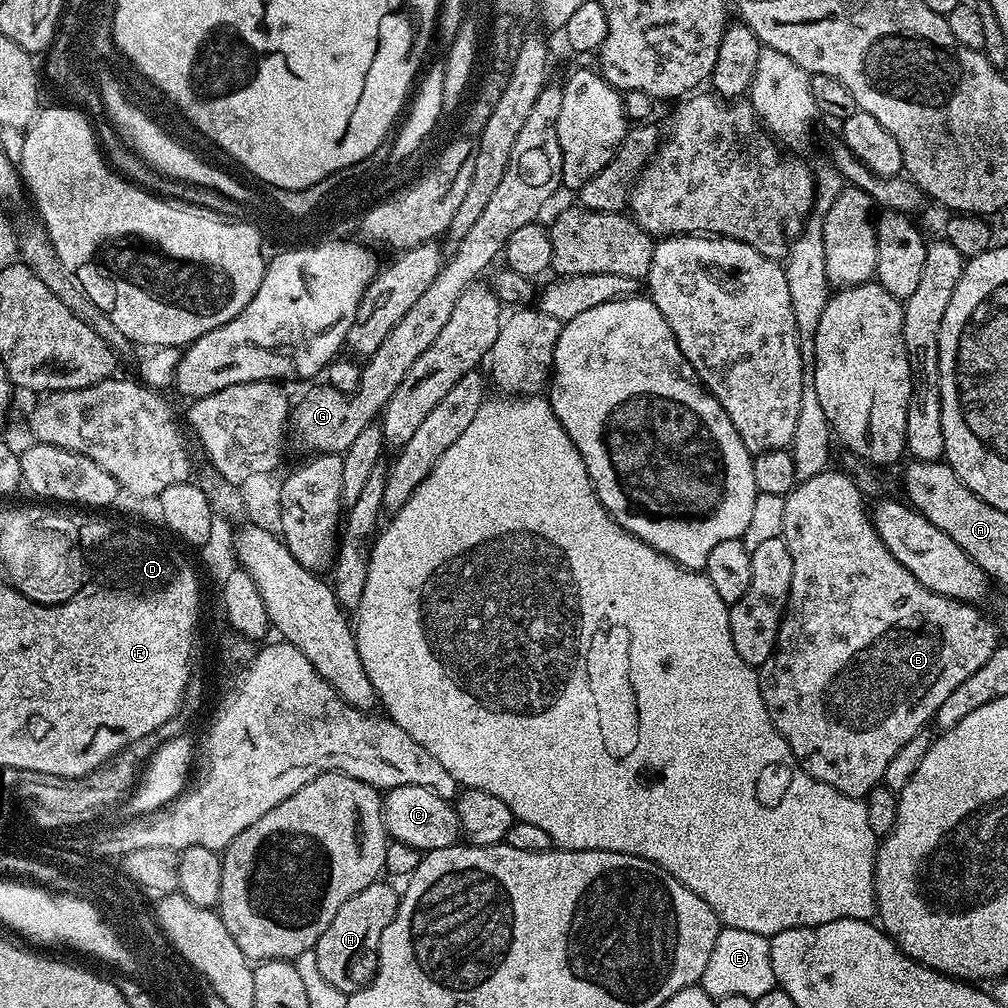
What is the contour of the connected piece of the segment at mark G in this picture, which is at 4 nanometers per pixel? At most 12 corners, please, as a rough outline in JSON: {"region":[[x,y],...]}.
{"region":[[545,84],[470,234],[367,357],[353,393],[290,412],[304,454],[337,455],[442,334],[454,302],[560,179],[562,87]]}

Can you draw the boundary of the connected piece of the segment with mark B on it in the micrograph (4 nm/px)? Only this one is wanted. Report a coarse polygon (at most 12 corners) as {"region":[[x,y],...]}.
{"region":[[840,470],[784,497],[762,702],[855,800],[998,628]]}

